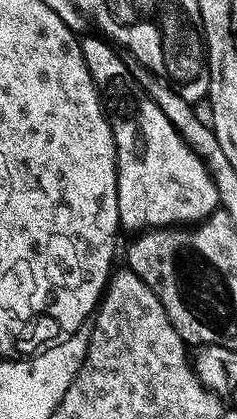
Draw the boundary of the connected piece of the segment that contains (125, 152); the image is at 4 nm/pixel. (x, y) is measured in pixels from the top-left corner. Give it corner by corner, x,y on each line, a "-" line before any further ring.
81,36
79,38
80,50
82,51
82,59
86,63
86,71
90,71
90,75
96,84
96,89
100,93
100,100
104,107
104,113
108,116
108,122
112,128
112,134
114,135
114,143
116,144
116,178
118,179
118,215
120,216
121,230
127,231
127,229
129,229
129,234
136,235
141,231
162,229
165,226
188,227
193,223
203,221
204,218
209,217
211,213
217,212
220,203
220,200
218,199
218,187
214,185
214,179
210,175
210,171
204,165
204,160
184,142
182,135
178,135
174,123
170,123
170,119
166,119
166,115
162,115
162,107
158,107
158,103
154,103
150,99
150,95
144,90
144,86
138,80
138,77
136,81
135,75
128,70
127,63
129,64
129,62
125,60
125,58
121,56
121,54
117,52
103,36
95,36
96,37

